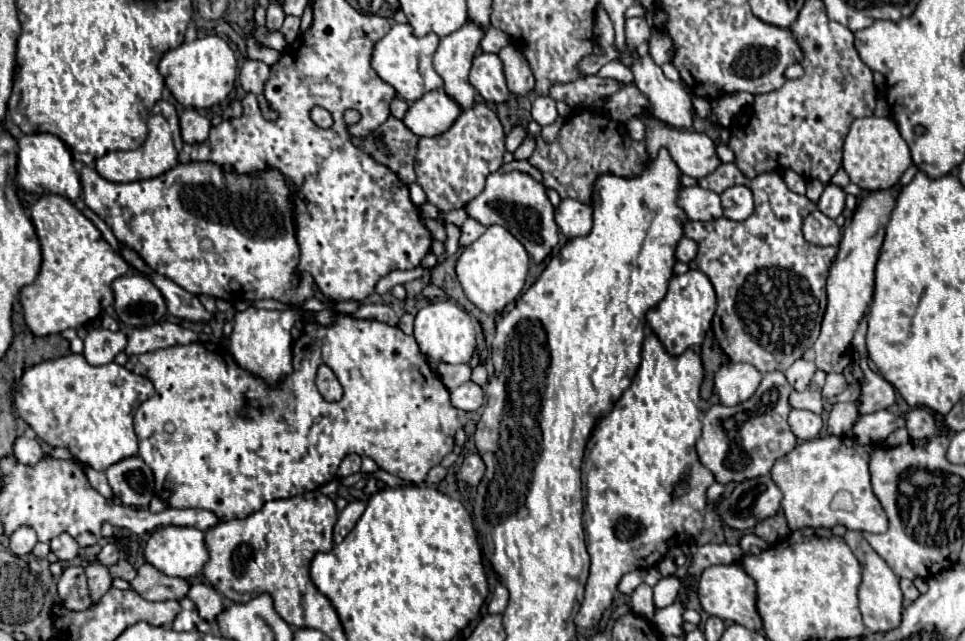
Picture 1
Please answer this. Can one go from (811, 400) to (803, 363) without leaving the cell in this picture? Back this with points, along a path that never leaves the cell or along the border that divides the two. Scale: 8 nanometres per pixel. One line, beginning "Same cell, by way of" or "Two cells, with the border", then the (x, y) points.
Two cells, with the border (794, 391), (803, 392), (810, 385), (810, 382), (812, 381), (812, 378), (814, 377), (814, 374), (816, 373), (817, 369)

